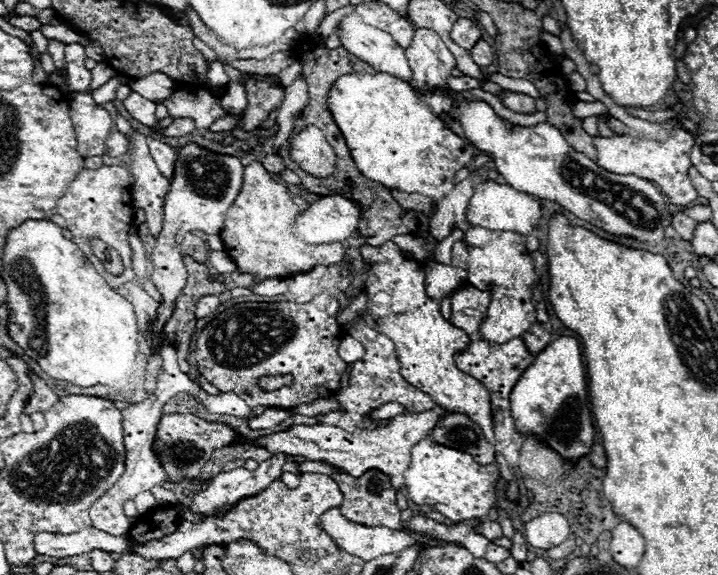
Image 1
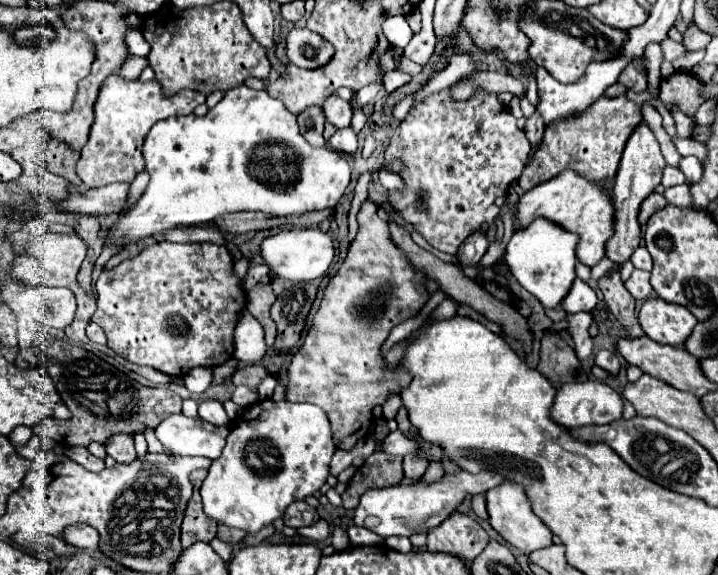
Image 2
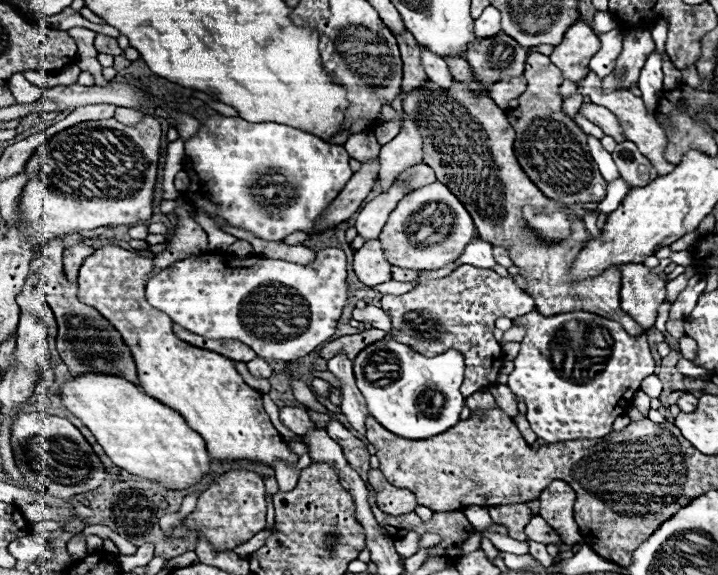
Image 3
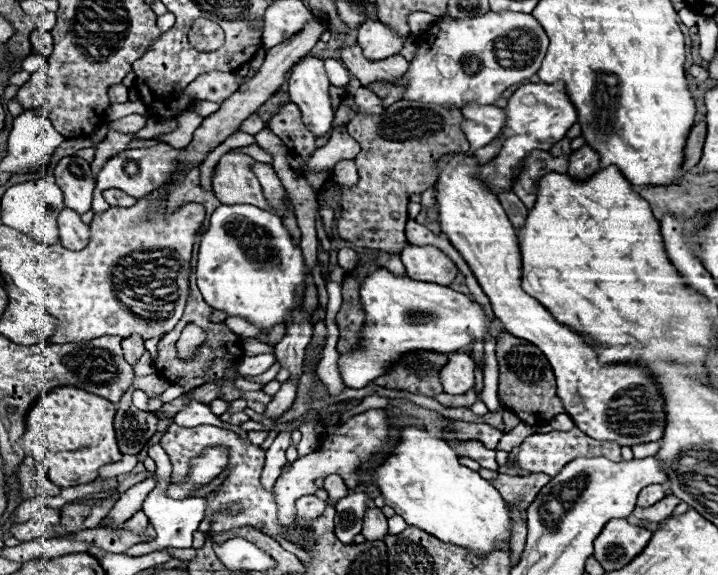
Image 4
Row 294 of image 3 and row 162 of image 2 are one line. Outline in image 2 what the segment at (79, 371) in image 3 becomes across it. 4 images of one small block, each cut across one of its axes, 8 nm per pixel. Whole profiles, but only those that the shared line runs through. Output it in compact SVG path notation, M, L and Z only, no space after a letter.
M50 140L50 144L44 150L46 154L46 170L52 174L58 174L66 178L70 184L80 186L82 180L76 174L76 162L80 158L80 152L64 144L62 140Z

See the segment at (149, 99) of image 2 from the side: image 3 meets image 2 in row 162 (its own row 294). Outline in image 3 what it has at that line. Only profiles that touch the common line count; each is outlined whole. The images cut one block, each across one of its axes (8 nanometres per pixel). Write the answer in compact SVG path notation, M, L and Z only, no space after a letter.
M102 246L88 256L80 268L78 300L96 308L114 324L134 354L144 392L180 412L186 424L206 440L212 460L248 460L270 468L282 460L288 466L296 466L298 456L272 426L270 416L264 410L262 392L242 380L232 360L178 340L170 332L170 318L146 302L144 280L152 270L152 264L152 258L136 256L118 246Z

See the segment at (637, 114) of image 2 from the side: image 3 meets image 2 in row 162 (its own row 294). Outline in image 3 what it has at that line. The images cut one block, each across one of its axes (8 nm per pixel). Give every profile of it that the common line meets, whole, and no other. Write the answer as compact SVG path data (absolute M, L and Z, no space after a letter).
M428 80L424 88L404 96L404 112L414 116L420 126L424 138L424 164L428 164L436 172L438 182L446 184L466 206L478 236L494 246L508 248L514 266L518 266L520 276L526 278L526 292L534 298L534 308L542 316L588 310L620 322L632 336L646 332L620 308L620 268L610 268L598 278L570 282L570 264L588 240L580 220L574 218L570 238L556 246L540 244L534 230L526 226L520 212L526 204L550 212L560 210L564 204L546 198L522 172L512 150L514 130L504 112L490 98L472 94L462 82L454 82L450 90L442 90Z

